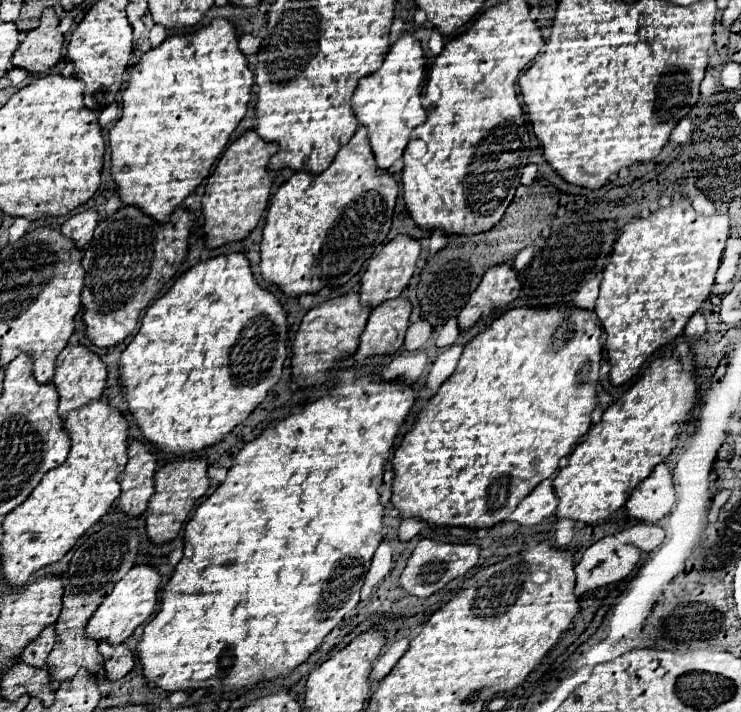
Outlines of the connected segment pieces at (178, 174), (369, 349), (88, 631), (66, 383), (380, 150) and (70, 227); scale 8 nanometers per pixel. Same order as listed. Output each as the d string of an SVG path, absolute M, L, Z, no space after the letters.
M218 18L210 26L192 34L170 36L158 48L146 52L132 68L130 82L122 94L122 116L108 134L112 150L110 172L122 204L142 208L146 216L166 224L174 208L178 208L184 198L210 176L214 162L220 158L232 132L246 114L252 84L254 74L246 64L246 56L238 48L234 26L224 18Z
M406 298L388 300L372 310L366 330L360 336L360 348L356 360L362 362L372 356L396 354L404 344L404 334L408 330L412 306Z
M134 566L120 582L116 582L114 590L92 614L90 622L84 628L86 638L94 638L96 642L108 642L112 646L122 644L136 630L136 626L148 622L150 616L156 612L160 580L162 580L160 574L152 566Z
M82 344L66 346L56 360L56 374L52 378L52 384L56 386L58 396L60 396L60 406L58 406L60 418L64 420L70 410L78 410L78 408L86 406L88 402L98 400L106 388L106 376L108 376L106 364L94 352L90 352Z
M406 34L390 48L382 68L362 78L354 92L352 110L358 118L358 124L368 128L368 140L376 158L378 174L390 170L390 166L402 158L412 130L426 120L426 110L422 108L420 100L424 78L426 78L424 50L418 40Z
M86 210L86 212L80 212L80 214L74 214L70 216L64 224L62 224L62 234L68 236L70 240L74 240L74 246L76 248L84 248L88 242L90 242L90 236L94 232L98 224L98 216L96 212L92 210Z

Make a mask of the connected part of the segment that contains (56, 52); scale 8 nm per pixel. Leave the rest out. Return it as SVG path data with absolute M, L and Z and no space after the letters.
M46 8L40 26L24 36L24 42L12 56L14 68L24 68L30 74L46 74L62 58L64 36L58 32L58 18L52 8Z

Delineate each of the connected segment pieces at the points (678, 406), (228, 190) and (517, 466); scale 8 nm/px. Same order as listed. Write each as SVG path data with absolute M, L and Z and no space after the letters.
M656 358L644 376L590 428L584 442L570 454L568 464L554 478L558 496L556 518L596 524L624 506L630 492L672 452L674 438L694 408L694 372L684 372L680 360Z
M248 130L228 146L224 156L218 160L216 170L208 178L206 192L202 196L202 230L206 234L206 248L220 248L228 242L244 240L256 228L268 206L272 188L266 164L276 152L278 146L274 142L264 142L254 130Z
M574 306L566 308L514 308L504 312L500 318L492 322L490 328L480 332L472 342L464 346L464 352L458 360L456 372L440 386L436 396L420 410L414 428L404 436L400 448L394 452L392 468L394 468L394 482L392 482L392 506L398 510L400 518L418 518L426 524L444 526L444 528L492 528L500 522L506 522L508 516L516 510L516 506L546 478L552 478L558 472L558 464L564 456L568 456L578 438L584 436L592 424L590 414L596 408L596 384L598 384L598 370L602 360L602 328L594 318L594 312L578 310Z

